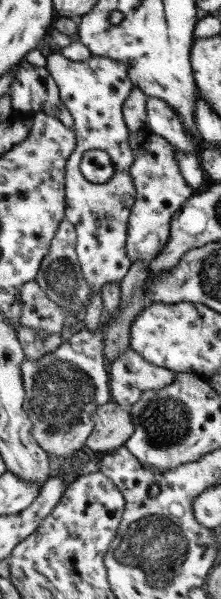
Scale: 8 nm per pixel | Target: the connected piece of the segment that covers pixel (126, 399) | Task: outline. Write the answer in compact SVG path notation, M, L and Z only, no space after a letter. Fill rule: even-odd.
M130 347L106 364L110 401L131 406L144 390L157 390L171 384L175 372L146 362Z

